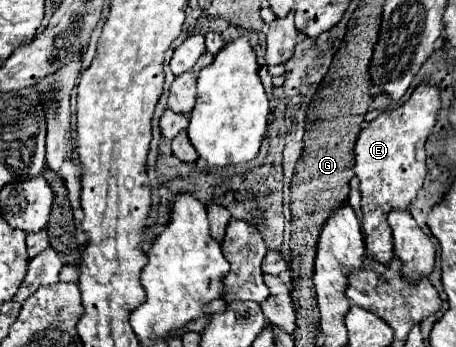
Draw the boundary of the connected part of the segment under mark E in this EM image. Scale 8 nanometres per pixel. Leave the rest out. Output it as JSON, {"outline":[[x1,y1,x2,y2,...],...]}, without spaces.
{"outline":[[422,82,414,88,412,96,398,106,396,110,384,112,378,118,374,118,366,128,360,132,356,140,356,176,360,178,360,192,362,192,362,234,366,242,366,250,376,256,382,264,388,264,388,260,394,254,394,240,392,240,392,228,388,224,388,212,392,208,406,210,408,204,416,198,418,190,422,188,424,176,426,176,426,152,424,144,430,136,436,116,440,112,440,90,434,84]]}

